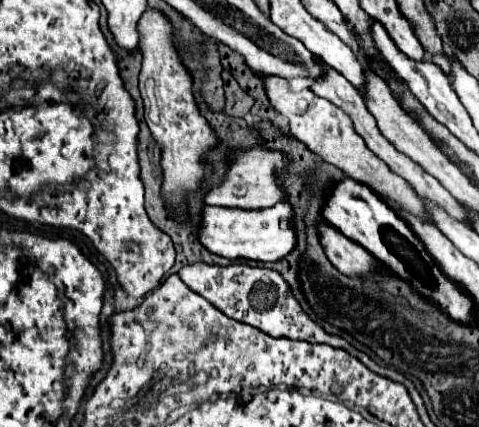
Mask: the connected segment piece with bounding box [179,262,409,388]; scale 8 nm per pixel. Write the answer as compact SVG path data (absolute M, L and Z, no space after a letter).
M197 262L197 264L189 264L189 266L181 268L179 276L193 292L201 294L205 300L209 300L215 308L219 308L225 316L229 316L233 320L255 326L273 338L291 338L291 340L303 340L303 342L311 342L311 344L329 344L333 348L343 348L349 354L353 354L355 358L359 358L369 370L409 388L409 380L403 374L397 374L397 370L381 370L381 366L377 366L377 362L373 362L367 354L355 350L347 340L327 334L319 324L309 320L303 314L301 306L297 304L297 300L293 298L287 282L275 270L253 268L247 264L231 264L231 266L223 268L223 266L207 266L203 262Z

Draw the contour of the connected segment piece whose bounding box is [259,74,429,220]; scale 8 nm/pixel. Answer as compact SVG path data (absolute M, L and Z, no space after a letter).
M259 74L259 76L263 80L263 88L265 88L265 94L267 94L273 110L277 110L281 116L285 116L289 120L289 132L293 138L303 142L311 152L319 154L323 158L323 162L329 162L329 164L337 166L339 170L343 170L343 174L347 174L349 178L367 184L375 194L397 202L399 206L403 206L405 210L409 210L411 214L415 214L423 220L429 220L429 216L423 210L421 198L417 198L415 190L401 176L391 172L389 166L365 146L363 138L359 134L355 134L351 118L341 108L333 106L325 98L315 96L311 90L293 92L285 78L267 76L267 74Z

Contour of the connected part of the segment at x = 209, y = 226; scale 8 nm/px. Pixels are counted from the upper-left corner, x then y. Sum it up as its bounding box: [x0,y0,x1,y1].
[197,202,295,262]

